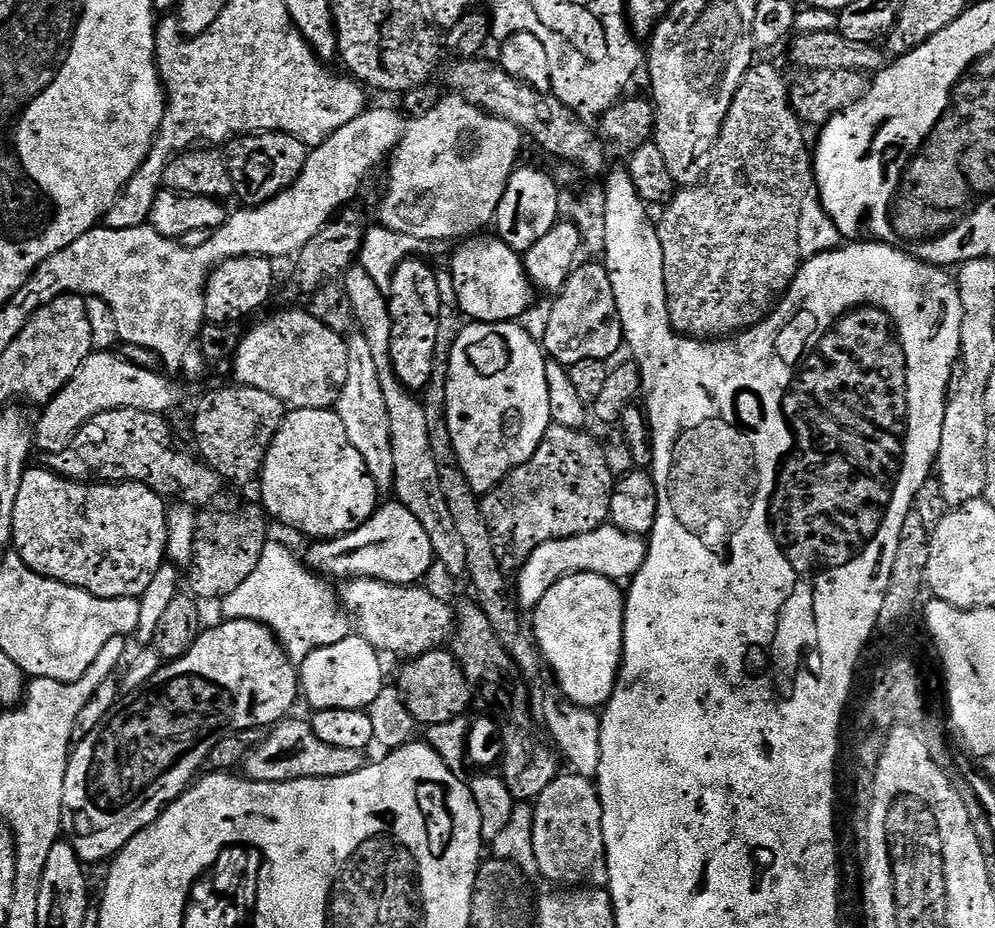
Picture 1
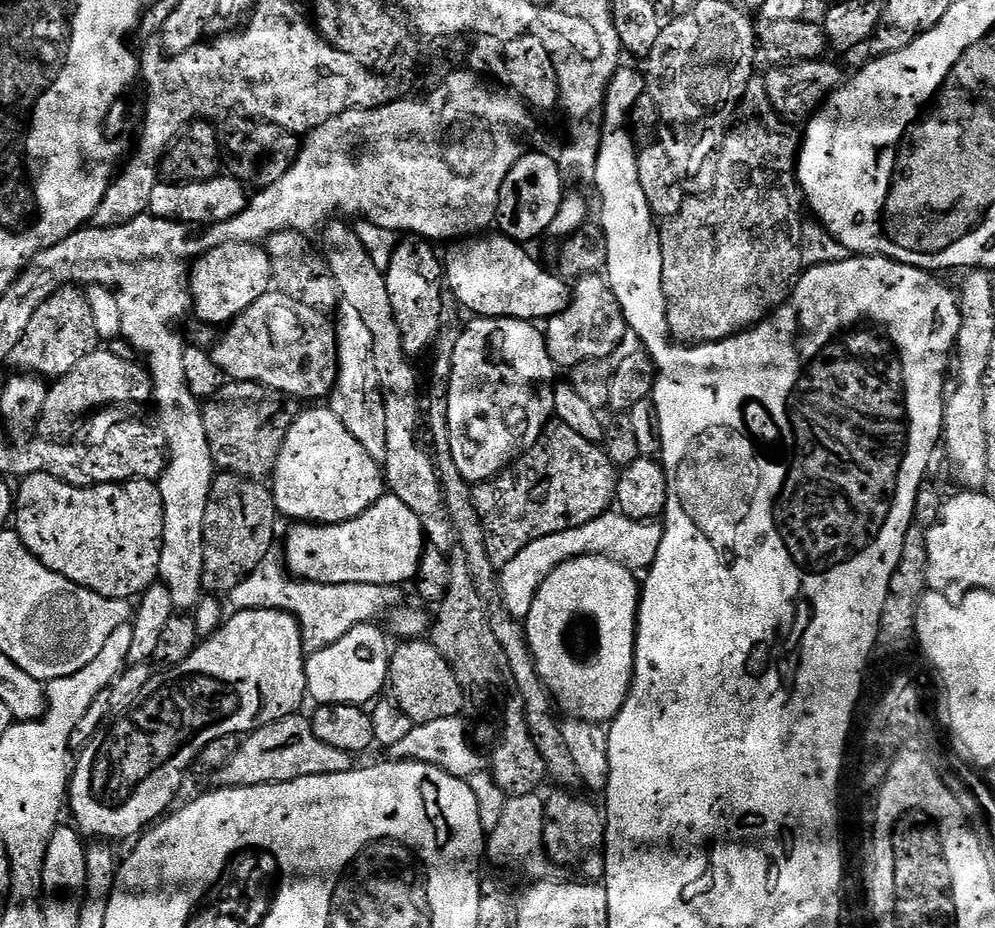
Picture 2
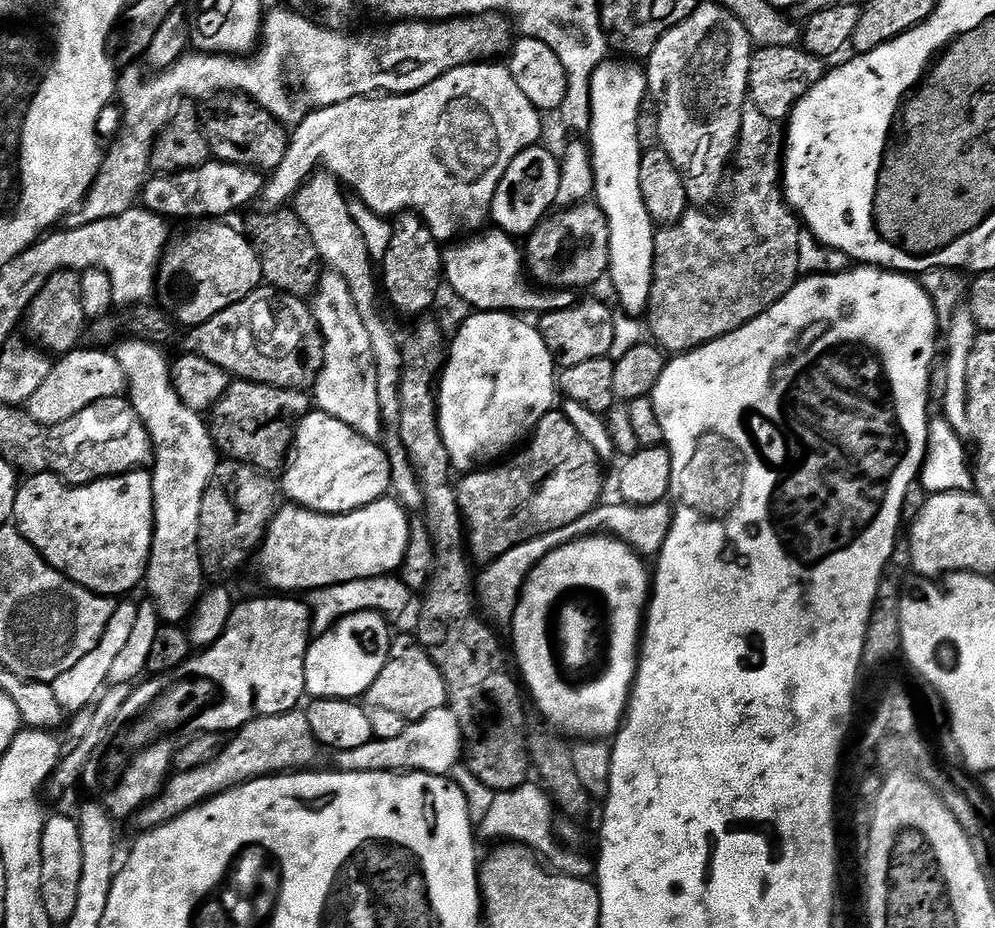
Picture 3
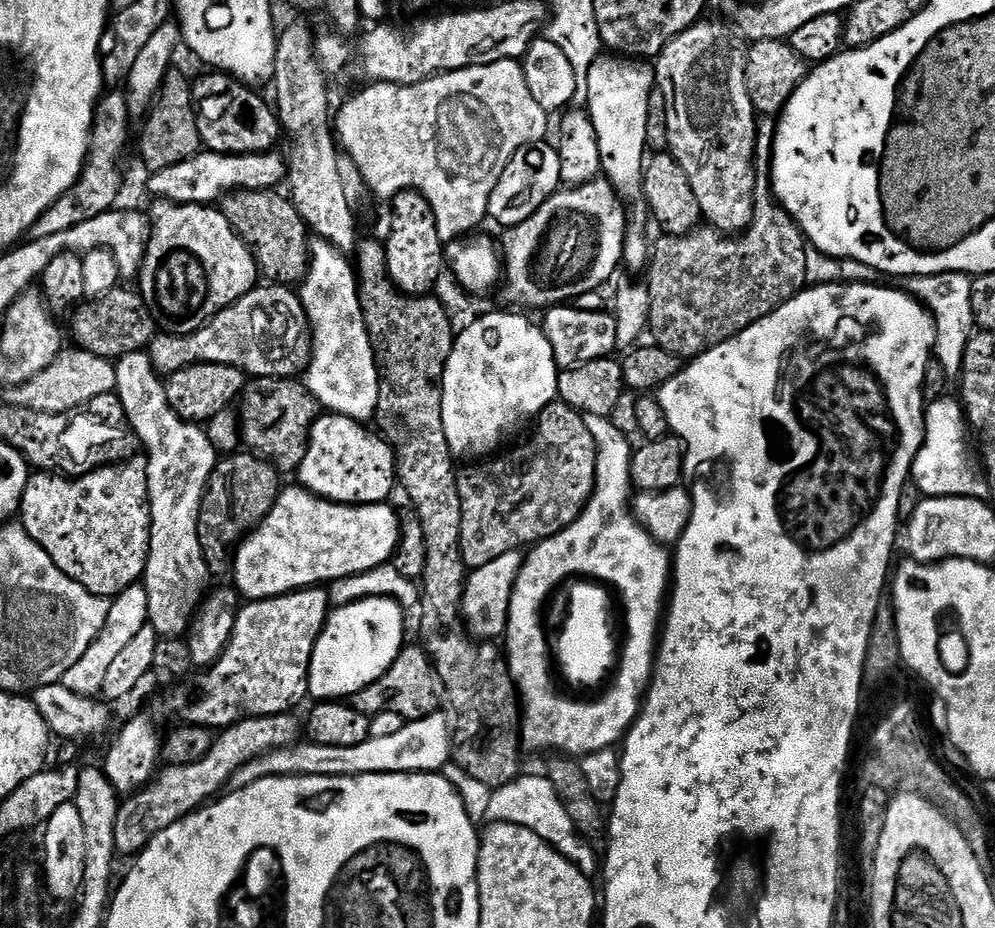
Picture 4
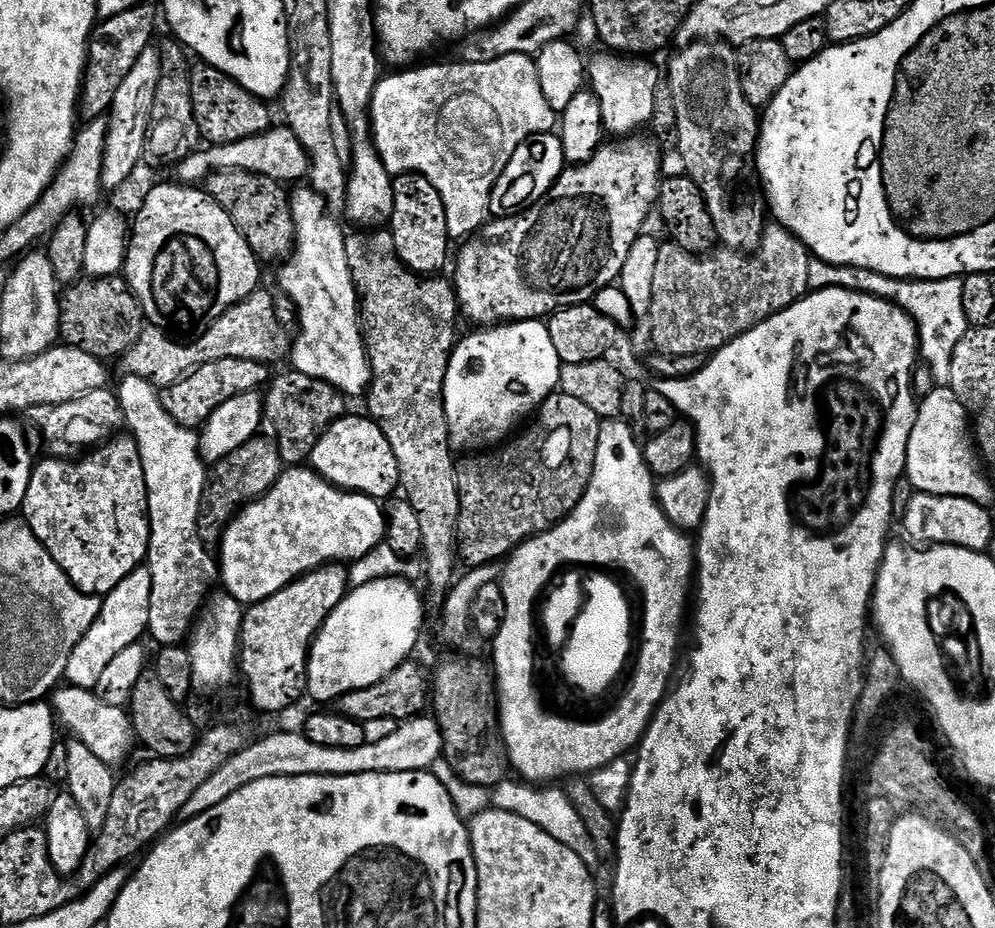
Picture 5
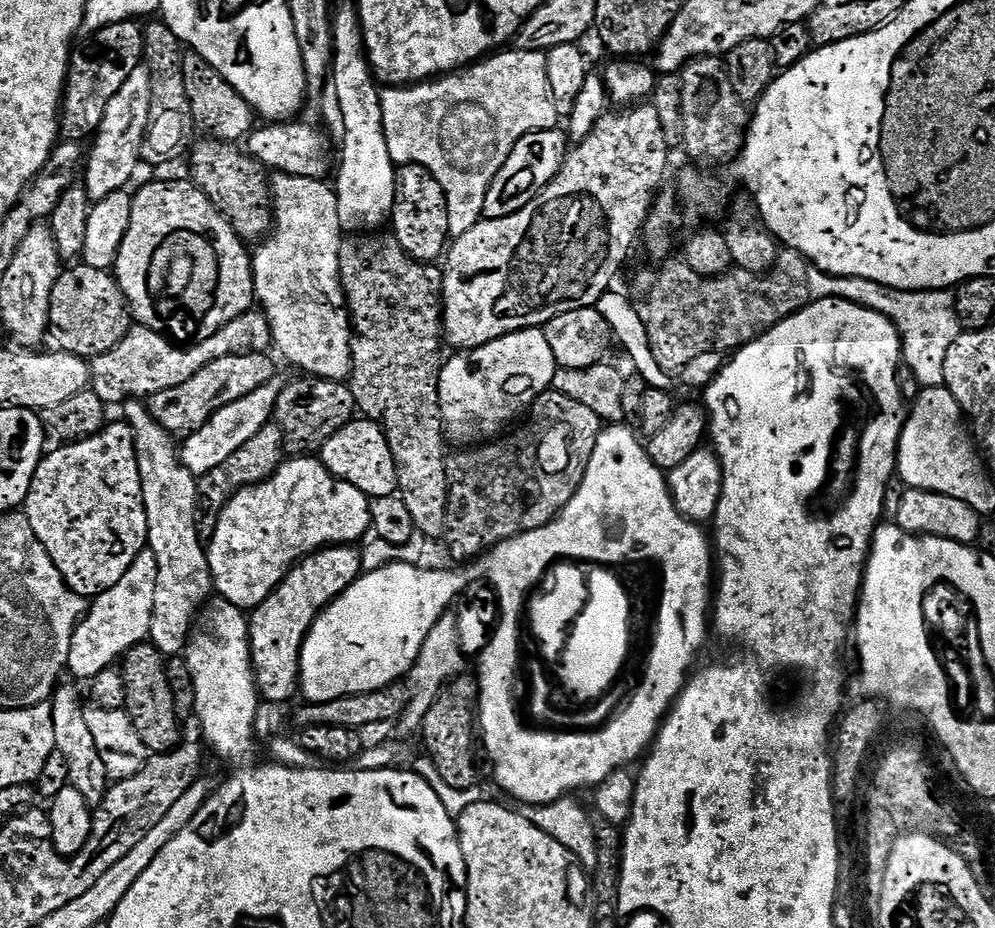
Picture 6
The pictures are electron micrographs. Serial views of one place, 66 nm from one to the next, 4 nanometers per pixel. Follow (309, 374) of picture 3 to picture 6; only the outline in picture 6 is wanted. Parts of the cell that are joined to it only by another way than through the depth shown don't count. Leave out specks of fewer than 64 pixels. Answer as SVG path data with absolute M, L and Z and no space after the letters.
M260 310L243 312L234 318L234 322L210 334L210 338L187 346L173 342L161 332L133 326L128 329L126 338L114 346L114 350L91 357L90 390L98 394L104 405L120 406L133 398L151 398L156 392L182 386L182 382L190 382L198 370L218 358L244 356L247 352L267 353L272 347L272 327L268 324L268 317Z

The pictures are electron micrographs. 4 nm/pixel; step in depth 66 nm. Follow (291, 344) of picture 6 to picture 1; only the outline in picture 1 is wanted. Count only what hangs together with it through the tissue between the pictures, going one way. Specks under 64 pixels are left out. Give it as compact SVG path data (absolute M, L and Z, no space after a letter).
M359 330L347 337L348 342L348 377L346 386L338 398L335 411L340 416L342 426L346 426L346 438L354 445L354 450L362 454L362 462L366 462L366 470L370 478L374 478L377 489L392 488L394 482L394 454L390 446L390 418L386 414L386 398L382 398L382 386L378 386L378 366L374 366L374 357L370 346L366 346L366 338Z

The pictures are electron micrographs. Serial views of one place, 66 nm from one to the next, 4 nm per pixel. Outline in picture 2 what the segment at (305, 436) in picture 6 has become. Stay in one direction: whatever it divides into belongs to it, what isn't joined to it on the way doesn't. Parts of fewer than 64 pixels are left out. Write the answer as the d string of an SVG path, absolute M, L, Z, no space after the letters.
M228 380L221 384L215 396L203 401L202 411L213 465L258 481L271 477L286 434L298 415L297 405L289 397L245 380Z

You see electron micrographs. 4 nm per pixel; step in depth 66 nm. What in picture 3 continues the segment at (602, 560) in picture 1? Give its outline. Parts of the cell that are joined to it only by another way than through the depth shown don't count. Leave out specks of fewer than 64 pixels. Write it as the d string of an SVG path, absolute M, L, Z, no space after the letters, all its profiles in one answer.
M665 502L638 508L635 504L615 503L601 503L582 518L578 518L578 522L570 522L570 526L562 526L558 530L547 532L538 538L530 538L526 542L514 546L514 550L506 550L506 554L502 554L502 558L487 565L481 571L484 573L481 576L479 573L478 576L478 604L483 615L493 625L511 625L512 616L516 613L516 607L520 601L520 592L524 589L528 575L538 566L538 562L542 562L542 558L546 558L546 554L550 554L554 549L568 544L571 540L579 540L581 536L605 532L607 535L615 536L618 540L623 540L635 552L640 553L641 557L652 558L660 553L672 529L673 505Z

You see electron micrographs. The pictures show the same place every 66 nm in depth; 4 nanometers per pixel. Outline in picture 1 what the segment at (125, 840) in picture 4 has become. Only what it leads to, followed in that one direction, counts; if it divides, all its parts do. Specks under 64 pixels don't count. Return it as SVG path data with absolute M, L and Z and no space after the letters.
M285 718L267 733L260 745L253 748L242 763L242 772L247 779L258 782L290 782L306 778L342 778L346 774L358 774L366 763L364 752L345 750L339 746L330 746L314 734L307 719L292 720Z

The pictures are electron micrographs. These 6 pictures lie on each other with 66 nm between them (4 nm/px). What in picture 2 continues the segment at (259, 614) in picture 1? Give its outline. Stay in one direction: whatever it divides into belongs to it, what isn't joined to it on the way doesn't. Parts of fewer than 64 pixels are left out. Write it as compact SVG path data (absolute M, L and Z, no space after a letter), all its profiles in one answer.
M269 554L250 575L230 593L232 608L266 608L289 612L298 622L305 653L311 654L330 646L357 624L371 624L391 613L401 603L401 589L391 584L315 584L297 580L275 555Z

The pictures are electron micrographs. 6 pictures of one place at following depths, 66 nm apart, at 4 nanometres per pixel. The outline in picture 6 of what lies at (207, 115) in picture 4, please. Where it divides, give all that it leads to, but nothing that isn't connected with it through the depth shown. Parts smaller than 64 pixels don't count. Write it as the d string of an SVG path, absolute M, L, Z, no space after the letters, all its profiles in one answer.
M184 52L182 78L186 78L186 98L190 98L193 125L199 131L201 128L205 137L219 142L240 142L253 131L254 113L251 106L242 99L238 90L234 90L234 86L230 86L230 82L226 82L226 78L222 78L222 74L218 74L218 70L214 70L214 66L210 66L210 62L202 59L197 52Z

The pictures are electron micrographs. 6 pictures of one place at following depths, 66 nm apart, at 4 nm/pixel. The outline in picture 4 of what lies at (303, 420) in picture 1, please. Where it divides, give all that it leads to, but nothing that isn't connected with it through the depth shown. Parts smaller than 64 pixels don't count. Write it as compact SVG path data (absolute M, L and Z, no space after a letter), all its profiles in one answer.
M321 415L312 426L308 453L298 469L299 483L334 504L385 503L398 484L396 453L383 435L373 432L349 416Z

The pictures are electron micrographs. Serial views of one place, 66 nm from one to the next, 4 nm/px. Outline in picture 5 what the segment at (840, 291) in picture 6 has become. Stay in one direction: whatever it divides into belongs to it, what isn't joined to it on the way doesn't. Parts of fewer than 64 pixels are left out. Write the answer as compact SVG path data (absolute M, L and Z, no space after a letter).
M813 258L810 262L810 289L841 288L851 292L864 292L867 296L877 296L901 308L916 323L918 333L918 356L926 363L937 385L950 385L950 362L954 362L954 350L958 342L970 331L966 312L962 310L963 279L951 280L896 280L893 276L883 276L868 268L843 268L837 264L827 264L825 260Z

